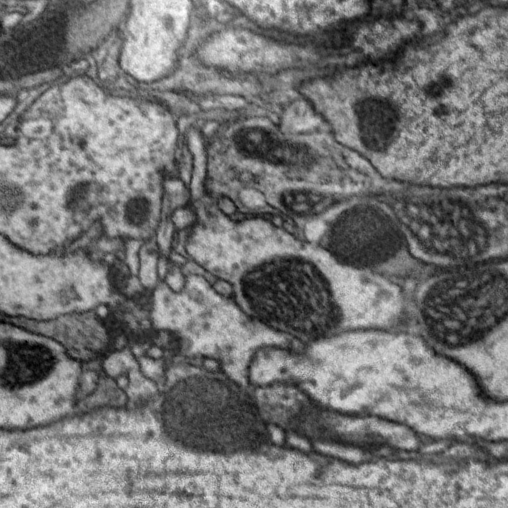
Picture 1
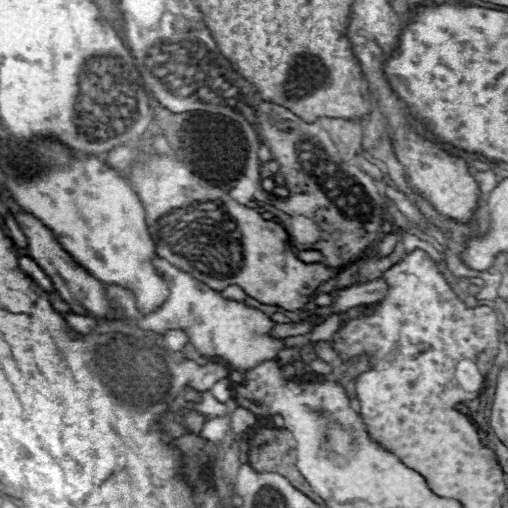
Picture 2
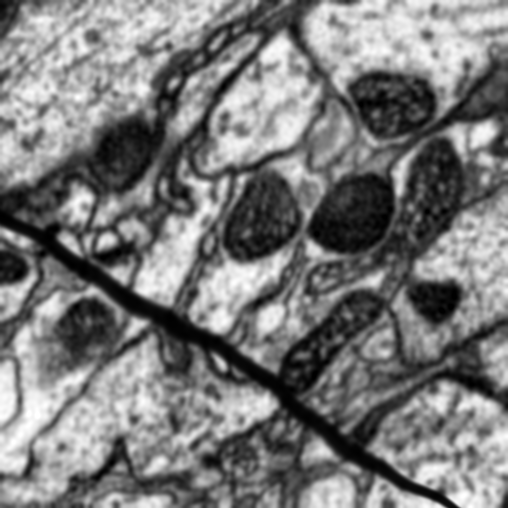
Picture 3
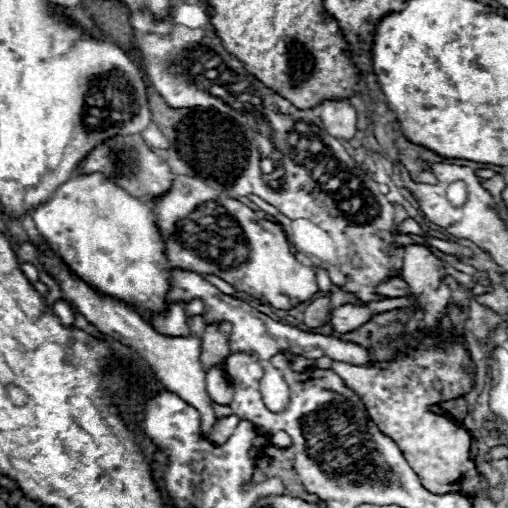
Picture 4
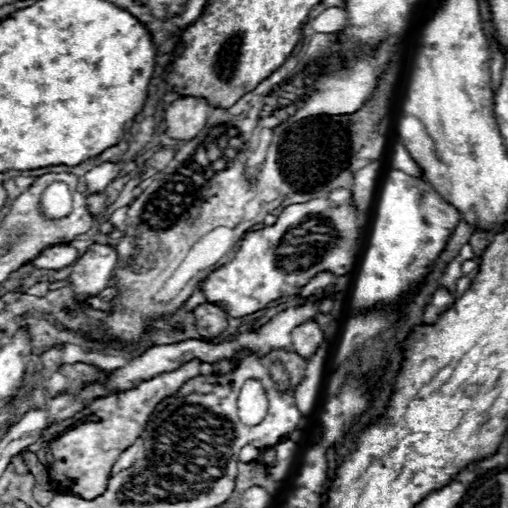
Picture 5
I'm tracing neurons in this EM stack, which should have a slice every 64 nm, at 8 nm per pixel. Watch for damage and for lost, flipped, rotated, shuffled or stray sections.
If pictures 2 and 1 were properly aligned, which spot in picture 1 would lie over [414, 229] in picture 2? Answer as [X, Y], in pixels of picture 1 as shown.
[195, 103]

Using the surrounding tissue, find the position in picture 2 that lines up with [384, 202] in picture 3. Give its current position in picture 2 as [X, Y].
[204, 116]

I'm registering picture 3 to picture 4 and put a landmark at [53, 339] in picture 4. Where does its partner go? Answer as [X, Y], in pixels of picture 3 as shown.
[151, 67]

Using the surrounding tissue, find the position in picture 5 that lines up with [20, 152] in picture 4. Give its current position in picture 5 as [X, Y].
[467, 145]

